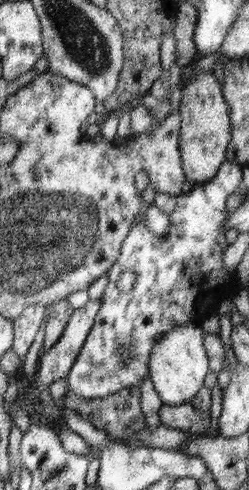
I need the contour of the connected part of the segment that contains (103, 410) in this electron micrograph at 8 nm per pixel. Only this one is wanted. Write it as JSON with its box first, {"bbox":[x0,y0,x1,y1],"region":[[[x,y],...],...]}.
{"bbox":[62,386,146,440],"region":[[[139,386],[124,388],[114,395],[92,399],[68,393],[62,401],[70,410],[77,412],[77,415],[86,420],[90,420],[99,431],[104,431],[113,440],[125,440],[138,430],[146,429],[146,421],[140,407]]]}

